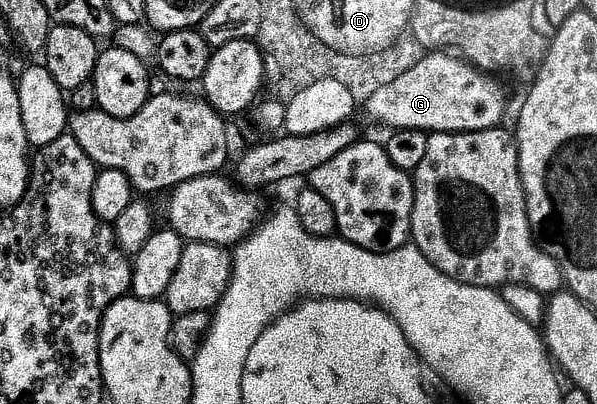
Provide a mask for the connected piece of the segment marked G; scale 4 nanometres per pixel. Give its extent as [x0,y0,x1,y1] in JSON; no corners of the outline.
[365,53,507,131]

